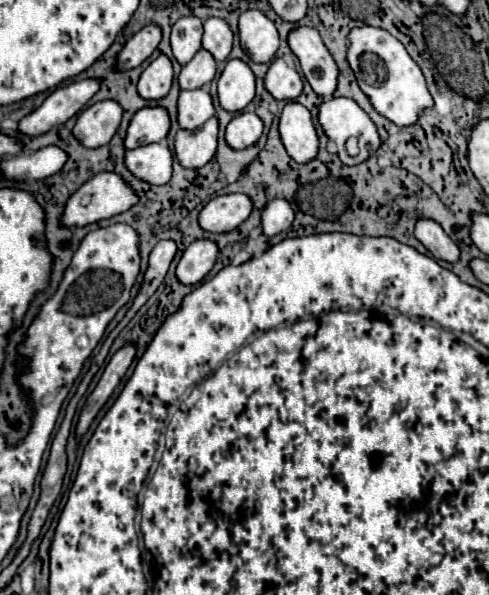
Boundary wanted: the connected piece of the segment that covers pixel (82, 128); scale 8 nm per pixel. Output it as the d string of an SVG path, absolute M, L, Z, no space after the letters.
M104 100L80 112L72 134L86 148L100 148L110 142L122 120L122 108L114 100Z

